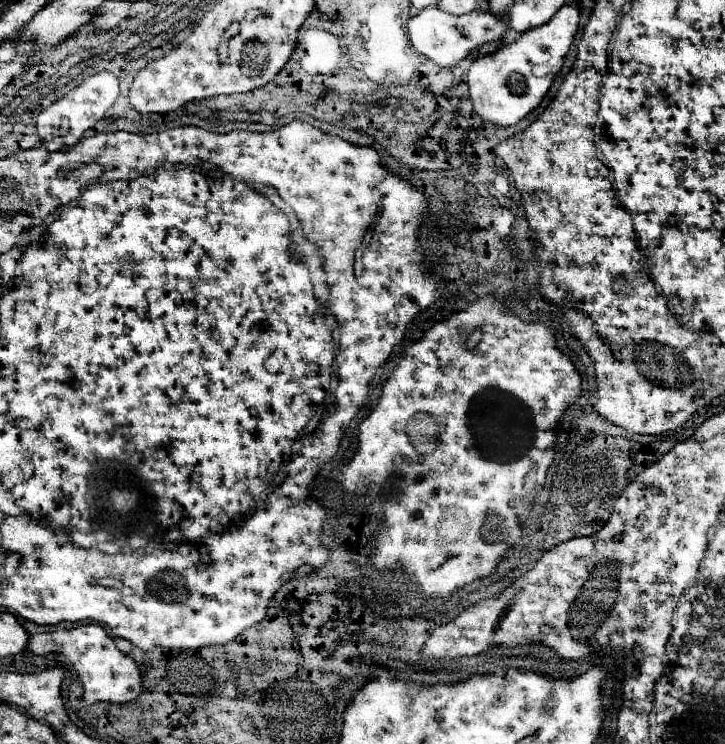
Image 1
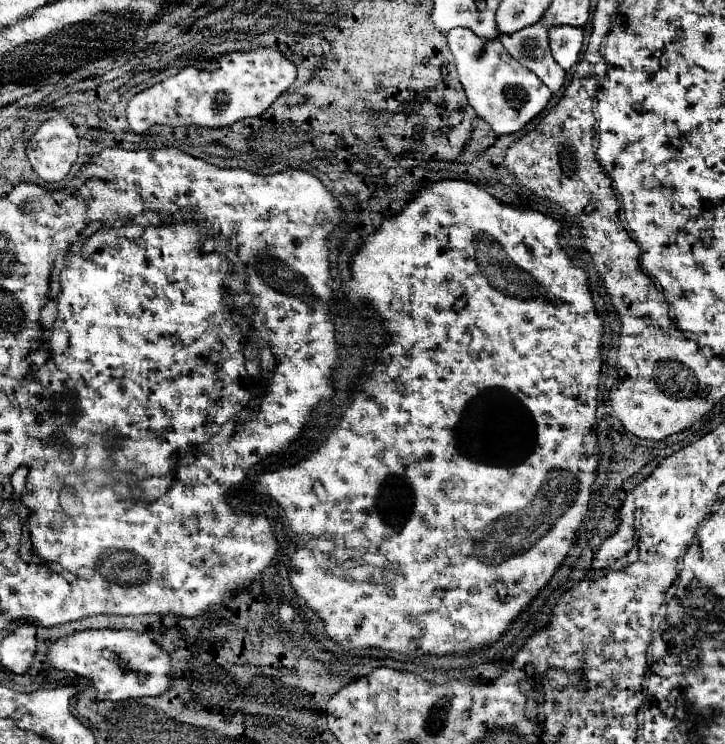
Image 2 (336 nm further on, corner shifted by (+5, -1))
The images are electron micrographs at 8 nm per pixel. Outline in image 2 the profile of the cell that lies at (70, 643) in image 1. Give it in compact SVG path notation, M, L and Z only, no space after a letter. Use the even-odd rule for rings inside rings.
M82 630L50 644L48 662L56 670L70 670L88 678L96 688L96 700L128 700L158 696L170 686L170 658L148 634L134 630Z

